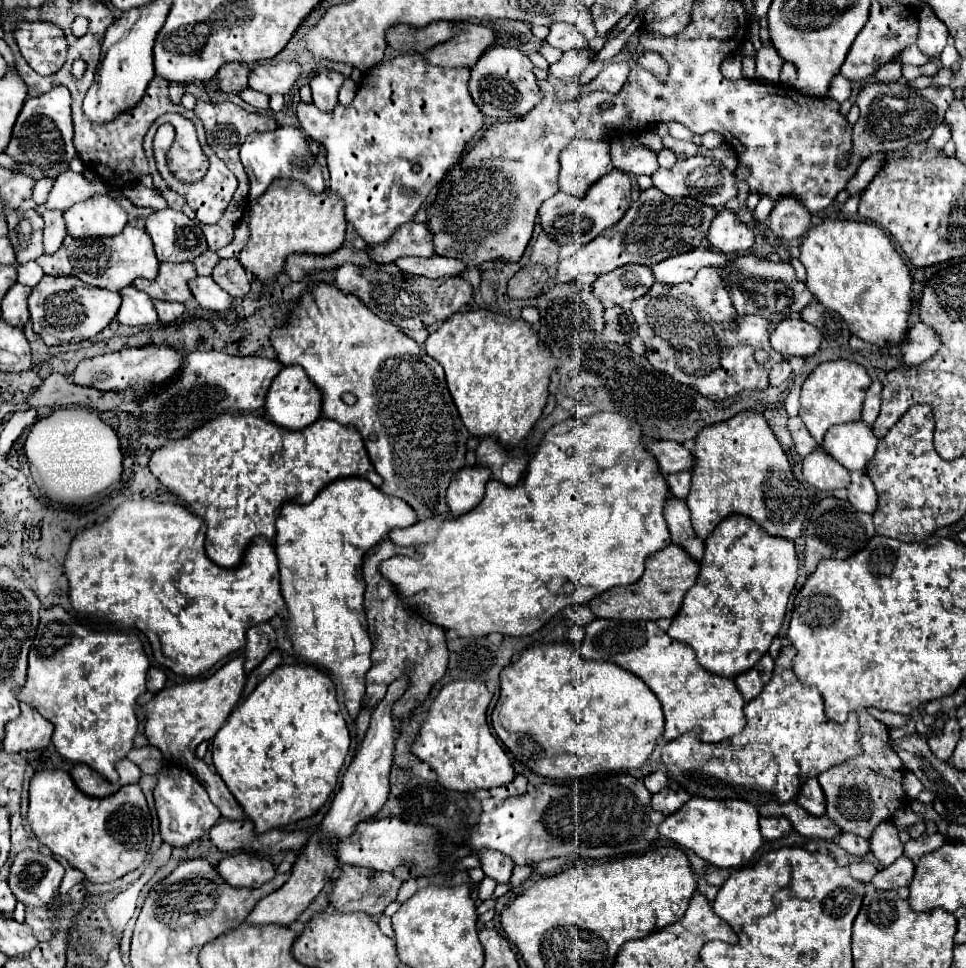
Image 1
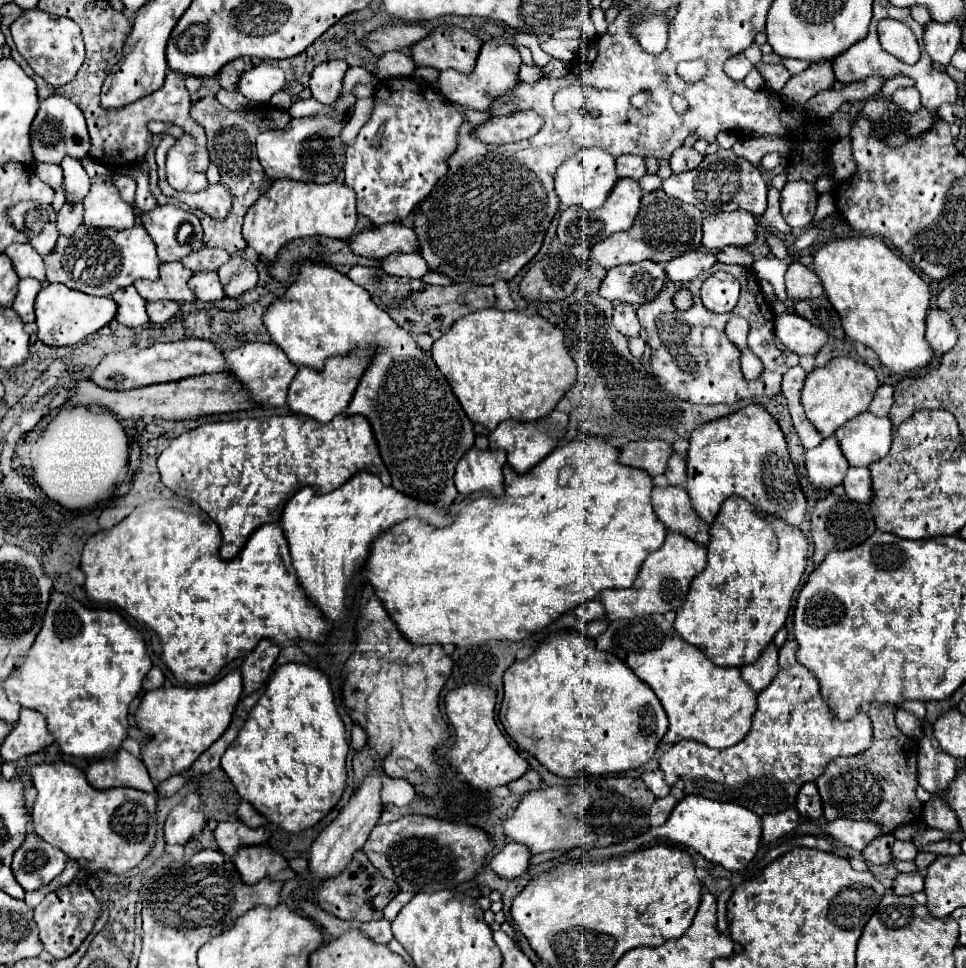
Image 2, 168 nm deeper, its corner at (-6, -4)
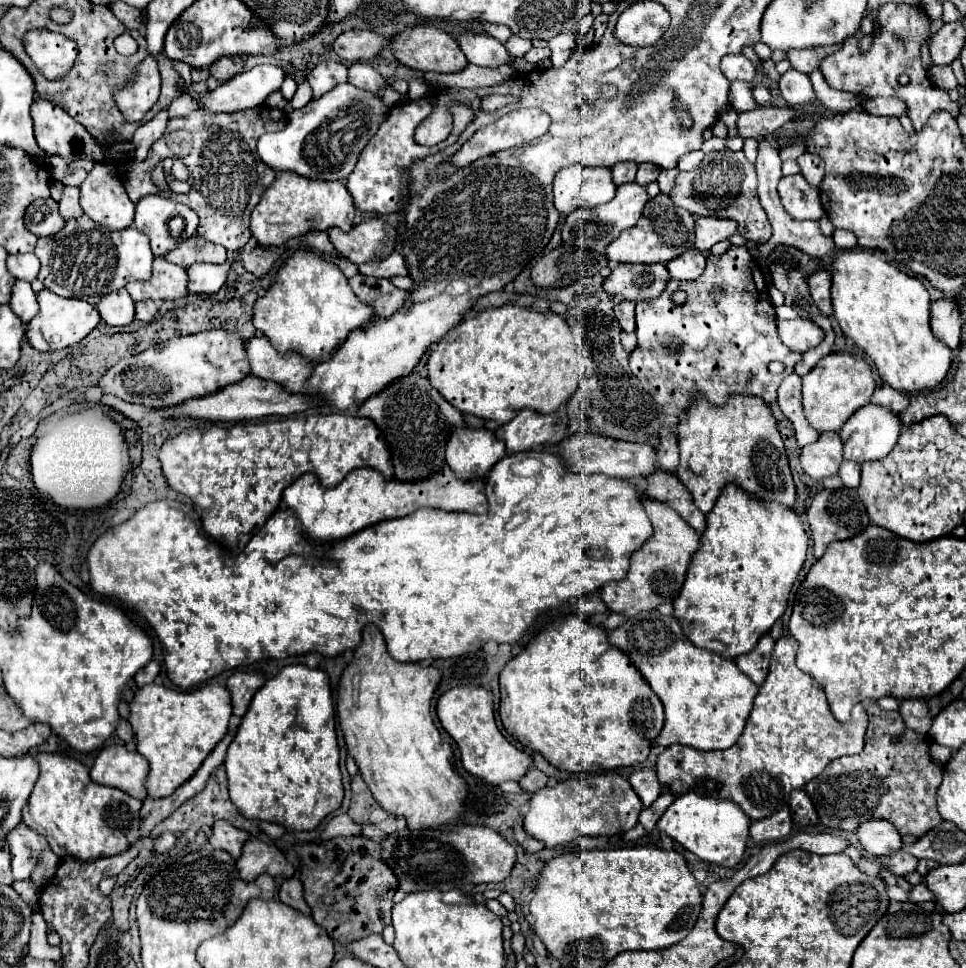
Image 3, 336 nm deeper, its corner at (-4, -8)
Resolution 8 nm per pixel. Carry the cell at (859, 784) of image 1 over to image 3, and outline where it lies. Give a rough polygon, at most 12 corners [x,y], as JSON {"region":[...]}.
{"region":[[866,707],[860,755],[804,789],[820,823],[938,827],[942,767],[898,711]]}

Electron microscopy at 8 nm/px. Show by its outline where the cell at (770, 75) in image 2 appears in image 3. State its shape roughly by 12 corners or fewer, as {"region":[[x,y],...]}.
{"region":[[796,69],[780,77],[779,90],[790,107],[816,101],[810,77]]}

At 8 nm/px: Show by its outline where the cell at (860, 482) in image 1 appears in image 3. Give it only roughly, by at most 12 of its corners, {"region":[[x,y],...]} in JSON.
{"region":[[844,461],[840,479],[846,487],[860,485],[860,465]]}

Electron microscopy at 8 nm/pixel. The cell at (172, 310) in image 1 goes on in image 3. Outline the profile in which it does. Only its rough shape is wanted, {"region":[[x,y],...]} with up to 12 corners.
{"region":[[152,299],[136,303],[136,319],[150,323],[160,307]]}

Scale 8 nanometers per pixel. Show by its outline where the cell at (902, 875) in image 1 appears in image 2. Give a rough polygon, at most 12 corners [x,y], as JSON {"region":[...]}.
{"region":[[900,873],[894,879],[896,895],[914,895],[924,889],[920,873]]}

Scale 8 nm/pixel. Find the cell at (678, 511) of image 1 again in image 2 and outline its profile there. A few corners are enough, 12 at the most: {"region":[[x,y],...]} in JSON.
{"region":[[654,487],[652,505],[668,529],[708,545],[684,487]]}

